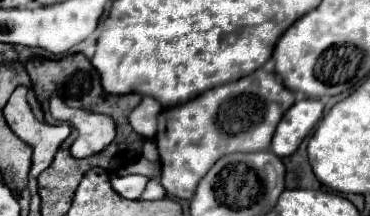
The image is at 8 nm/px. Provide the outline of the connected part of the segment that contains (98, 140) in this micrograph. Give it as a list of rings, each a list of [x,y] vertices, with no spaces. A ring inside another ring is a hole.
[[[58,95],[51,99],[51,115],[57,121],[69,123],[77,129],[79,137],[73,143],[73,157],[89,157],[101,153],[115,137],[115,123],[111,117],[85,109],[73,109],[65,105]]]

